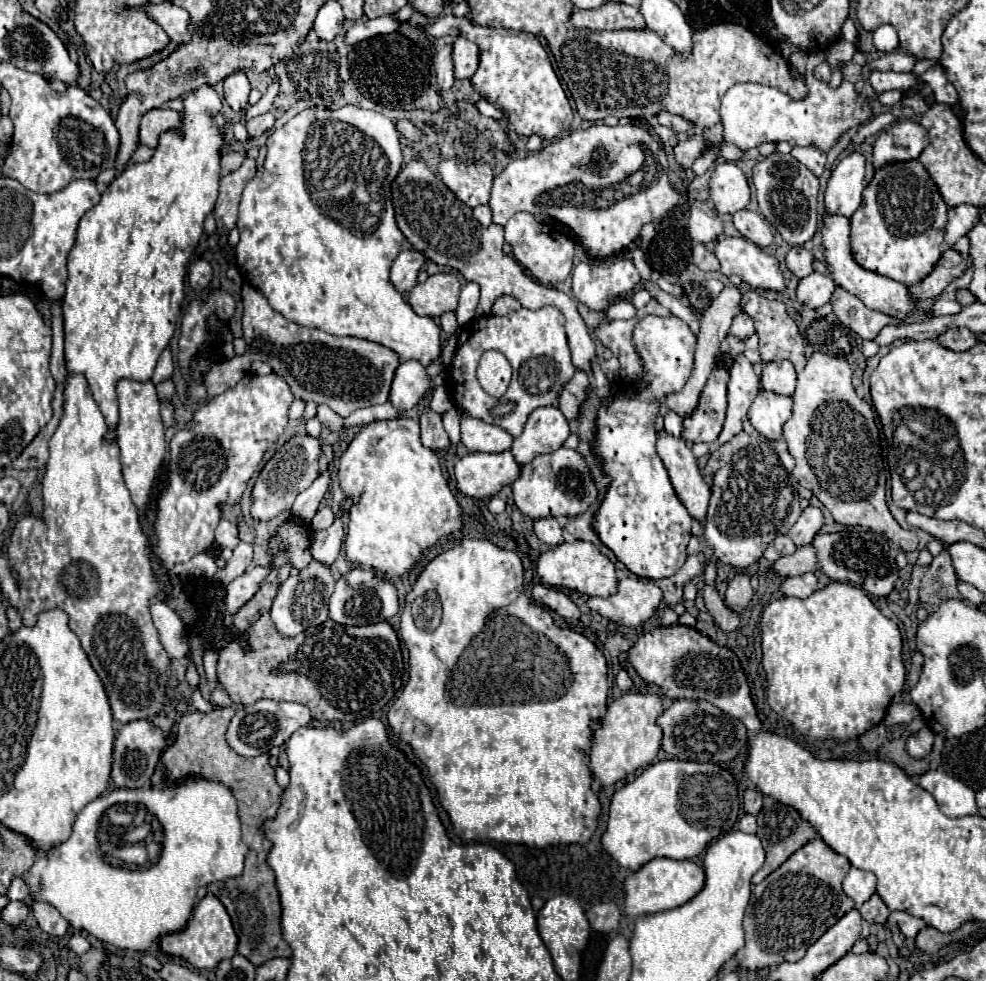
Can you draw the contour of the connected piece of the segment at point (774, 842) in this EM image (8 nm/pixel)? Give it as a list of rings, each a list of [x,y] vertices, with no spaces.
[[[771,799],[765,801],[761,813],[757,815],[757,825],[759,825],[757,837],[761,839],[761,843],[763,843],[763,847],[765,847],[767,861],[765,861],[765,865],[753,875],[753,885],[761,883],[769,873],[773,873],[781,863],[785,863],[797,849],[801,849],[807,841],[811,841],[811,839],[817,837],[815,829],[813,829],[807,821],[803,821],[801,815],[799,815],[795,809],[785,807],[785,805],[781,805],[781,803],[777,803],[777,801],[771,801]]]

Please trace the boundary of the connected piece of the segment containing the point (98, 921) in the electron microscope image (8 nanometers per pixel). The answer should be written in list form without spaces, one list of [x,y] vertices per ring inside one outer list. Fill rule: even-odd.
[[[181,779],[173,785],[167,785],[163,789],[157,789],[157,787],[143,787],[143,789],[115,789],[111,793],[103,793],[99,799],[95,799],[93,803],[89,803],[75,819],[73,823],[73,833],[71,837],[61,843],[59,847],[51,849],[45,857],[39,857],[33,867],[29,869],[29,877],[27,877],[27,883],[31,887],[31,895],[37,899],[37,901],[47,901],[51,903],[69,923],[73,929],[83,929],[87,933],[91,933],[93,937],[101,939],[103,943],[109,943],[109,945],[115,945],[119,949],[129,949],[129,951],[147,951],[149,945],[159,939],[161,935],[167,935],[167,933],[173,933],[173,931],[181,931],[193,911],[193,905],[195,905],[195,895],[197,895],[197,889],[199,887],[207,887],[209,883],[215,883],[215,881],[225,881],[225,879],[231,879],[231,877],[239,877],[243,873],[243,863],[245,863],[245,857],[249,853],[249,847],[245,847],[245,843],[241,841],[241,821],[239,821],[239,811],[237,811],[237,799],[233,795],[233,791],[223,785],[223,783],[217,783],[217,781],[207,781],[207,779]],[[113,805],[143,805],[149,813],[153,813],[157,819],[159,819],[159,825],[161,825],[161,833],[163,833],[163,839],[161,839],[161,849],[159,849],[159,855],[157,855],[157,861],[151,861],[149,859],[149,853],[147,853],[147,863],[143,867],[135,867],[135,865],[123,865],[121,859],[117,859],[117,863],[109,863],[105,861],[105,857],[101,855],[101,847],[99,847],[99,841],[97,841],[97,831],[99,831],[99,819],[103,817],[103,813],[113,807]]]

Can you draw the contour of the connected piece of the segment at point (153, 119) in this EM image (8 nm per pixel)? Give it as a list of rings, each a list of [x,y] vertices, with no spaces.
[[[151,109],[141,119],[139,139],[141,139],[143,145],[155,147],[159,135],[169,131],[169,129],[181,131],[181,113],[171,111],[171,109]]]

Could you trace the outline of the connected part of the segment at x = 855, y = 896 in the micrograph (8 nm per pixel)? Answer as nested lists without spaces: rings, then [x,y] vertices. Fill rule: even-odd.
[[[853,867],[843,881],[843,891],[855,901],[855,907],[859,907],[861,903],[871,899],[871,895],[875,893],[875,885],[877,877],[873,873]]]

